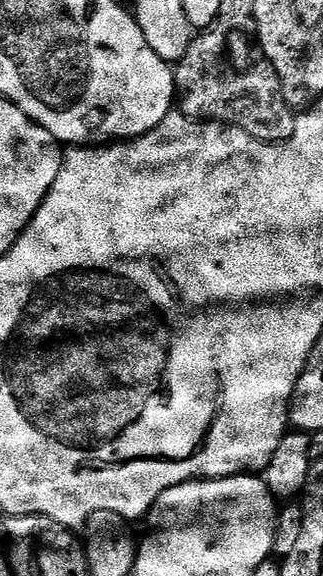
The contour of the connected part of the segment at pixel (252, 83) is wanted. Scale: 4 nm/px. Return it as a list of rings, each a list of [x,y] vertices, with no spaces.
[[[224,17],[202,30],[205,31],[194,37],[179,58],[179,86],[183,98],[185,94],[189,101],[188,109],[209,120],[236,120],[254,127],[266,126],[277,136],[292,134],[297,127],[298,115],[293,114],[285,99],[285,90],[277,79],[276,65],[259,64],[259,68],[245,68],[241,62],[231,62],[227,58],[227,20]]]

